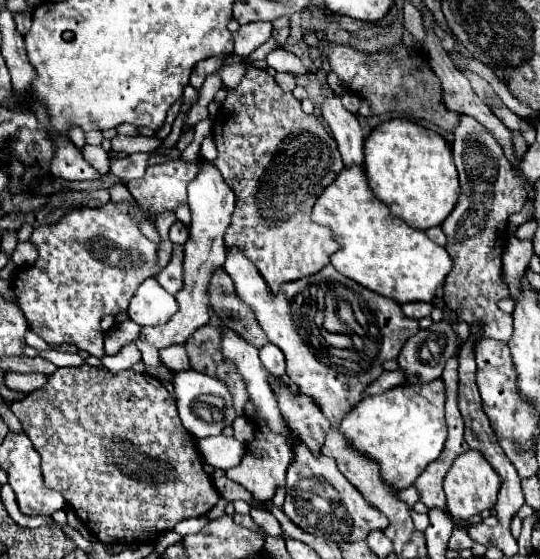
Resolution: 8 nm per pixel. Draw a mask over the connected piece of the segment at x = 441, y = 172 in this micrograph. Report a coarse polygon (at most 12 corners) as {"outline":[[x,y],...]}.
{"outline":[[409,120],[365,140],[371,190],[409,226],[459,198],[449,144]]}

